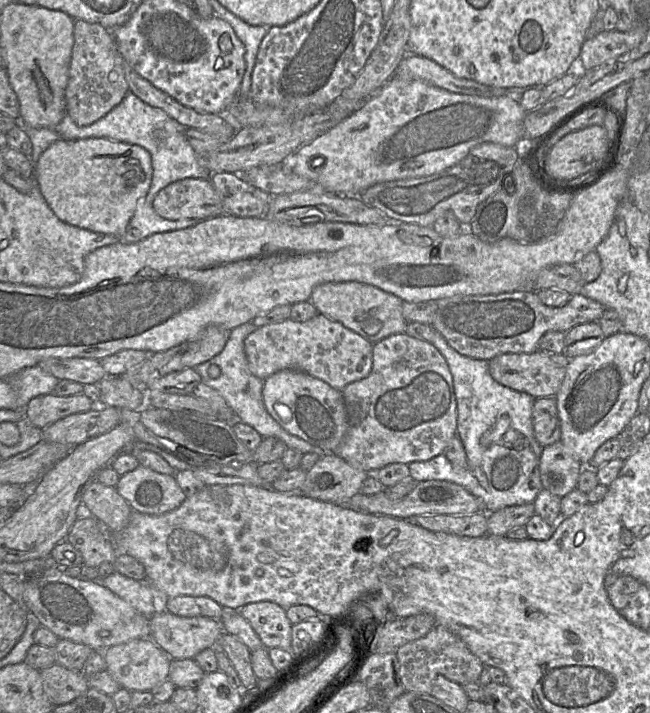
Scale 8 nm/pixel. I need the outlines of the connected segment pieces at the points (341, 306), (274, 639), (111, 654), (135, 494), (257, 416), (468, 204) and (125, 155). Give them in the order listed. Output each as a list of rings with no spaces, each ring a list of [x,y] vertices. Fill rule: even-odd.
[[[361,282],[320,284],[313,289],[310,301],[319,313],[341,323],[371,343],[404,333],[408,325],[402,314],[403,301],[399,297]]]
[[[270,601],[245,605],[240,609],[242,617],[251,625],[267,649],[279,648],[292,653],[292,623],[286,610]]]
[[[149,637],[132,640],[125,644],[116,645],[103,652],[105,669],[119,684],[129,692],[150,692],[156,686],[168,679],[171,659]]]
[[[142,465],[121,476],[115,488],[134,511],[153,516],[178,508],[186,499],[175,476]]]
[[[247,322],[231,329],[223,350],[210,360],[195,366],[194,369],[201,376],[202,383],[221,394],[229,407],[234,411],[236,418],[252,426],[263,438],[276,437],[285,442],[290,449],[298,450],[303,454],[316,453],[322,456],[324,453],[320,448],[286,432],[267,412],[262,397],[264,381],[251,374],[244,351],[245,338],[254,331],[255,328],[256,326],[252,322]],[[212,365],[216,365],[220,369],[220,375],[217,378],[212,378],[208,374],[208,369]]]
[[[491,142],[481,143],[473,147],[459,163],[446,170],[419,178],[378,183],[357,197],[377,209],[388,220],[422,227],[432,227],[440,216],[452,211],[462,230],[472,221],[479,204],[501,187],[504,177],[511,173],[517,161],[518,151],[515,147]]]
[[[87,138],[53,142],[34,163],[33,179],[61,221],[120,237],[138,200],[148,192],[152,175],[151,155],[145,148],[109,138]]]

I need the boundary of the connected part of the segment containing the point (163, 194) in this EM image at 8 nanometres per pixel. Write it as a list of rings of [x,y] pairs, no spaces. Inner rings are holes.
[[[184,178],[164,187],[153,200],[155,212],[169,220],[205,220],[223,214],[223,202],[210,179]]]

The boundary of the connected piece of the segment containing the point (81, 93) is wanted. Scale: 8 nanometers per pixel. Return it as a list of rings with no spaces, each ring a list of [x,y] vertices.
[[[74,20],[74,44],[65,96],[66,115],[77,125],[86,126],[94,123],[129,93],[123,62],[112,31],[97,23]]]

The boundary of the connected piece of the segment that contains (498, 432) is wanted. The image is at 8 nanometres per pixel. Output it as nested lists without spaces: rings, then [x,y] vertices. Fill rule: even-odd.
[[[438,331],[435,332],[433,345],[444,356],[452,375],[457,400],[456,435],[463,443],[468,468],[465,471],[456,471],[442,453],[426,461],[414,461],[407,464],[410,477],[417,482],[444,480],[456,483],[479,498],[487,513],[495,512],[508,506],[532,503],[543,490],[539,465],[544,447],[535,437],[532,421],[535,398],[527,393],[512,390],[496,382],[489,373],[488,361],[461,355],[449,346]]]

